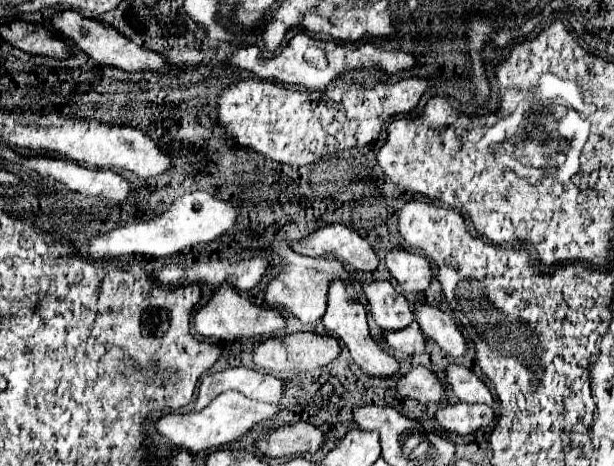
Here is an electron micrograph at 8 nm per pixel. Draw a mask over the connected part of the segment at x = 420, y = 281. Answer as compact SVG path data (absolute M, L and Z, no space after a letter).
M392 249L386 251L386 267L392 277L402 285L408 293L420 293L428 287L432 279L430 263L422 255L414 255L410 251Z

